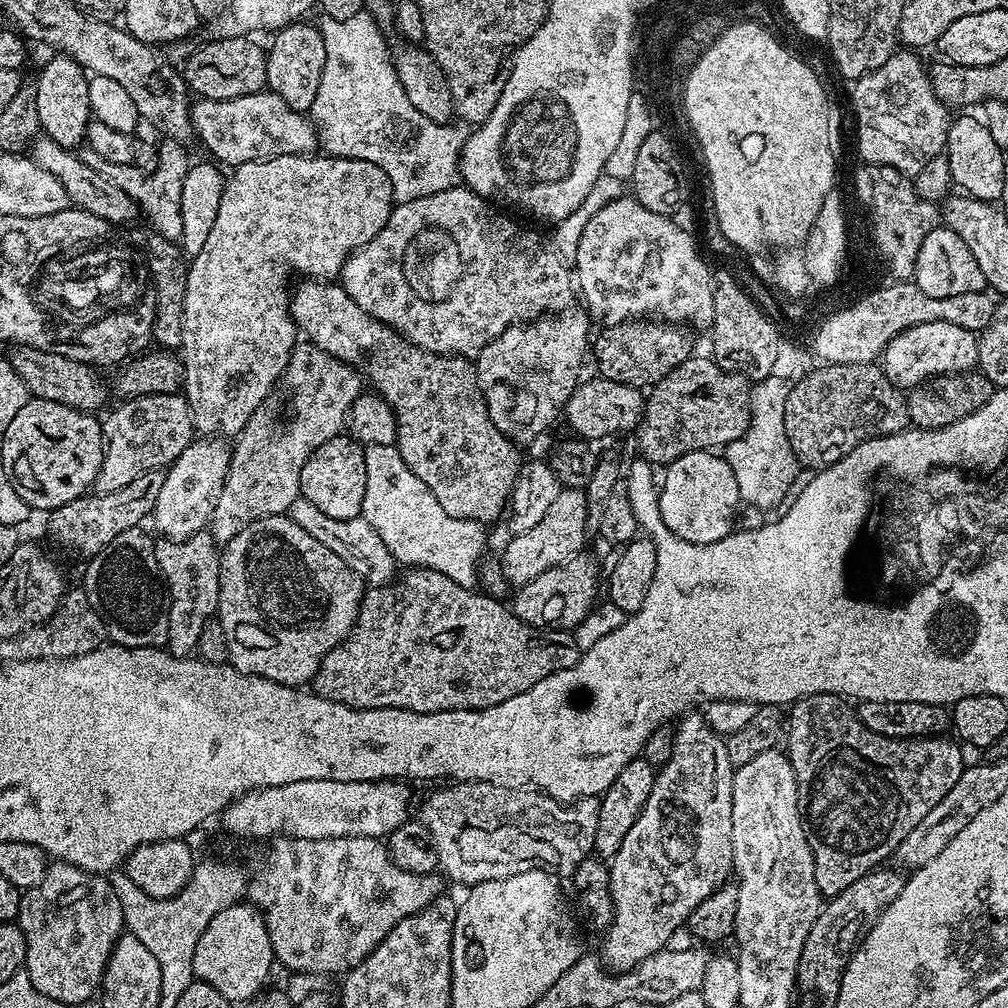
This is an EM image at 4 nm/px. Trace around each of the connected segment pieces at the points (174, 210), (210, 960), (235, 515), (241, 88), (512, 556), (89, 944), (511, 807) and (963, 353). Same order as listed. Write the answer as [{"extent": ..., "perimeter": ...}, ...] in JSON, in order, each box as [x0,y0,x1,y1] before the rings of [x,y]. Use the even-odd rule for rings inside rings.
[{"extent":[83,138,190,242],"perimeter":[[[173,138],[165,139],[165,144],[160,148],[160,161],[156,164],[156,169],[152,173],[143,172],[136,168],[135,163],[115,164],[106,162],[106,158],[98,158],[90,150],[83,153],[83,160],[86,166],[98,170],[114,186],[126,190],[130,198],[136,203],[137,209],[152,223],[151,231],[157,236],[178,242],[182,238],[182,184],[186,182],[186,174],[190,167],[188,152],[184,149],[185,145]]]},{"extent":[193,902,274,1002],"perimeter":[[[237,902],[220,911],[198,938],[198,946],[194,946],[193,977],[208,983],[229,1002],[259,997],[272,968],[274,957],[264,917],[259,908],[248,902]]]},{"extent":[210,346,362,545],"perimeter":[[[297,346],[292,349],[288,368],[282,377],[283,387],[288,387],[288,392],[292,395],[288,400],[288,432],[280,432],[280,424],[276,421],[275,414],[268,409],[268,406],[261,406],[231,445],[232,461],[228,467],[224,489],[214,506],[210,521],[212,539],[217,545],[228,544],[230,538],[234,538],[234,534],[238,534],[238,530],[245,524],[267,516],[282,516],[291,509],[298,498],[302,466],[306,466],[310,454],[314,454],[314,450],[318,450],[322,442],[341,435],[345,431],[348,411],[362,394],[362,388],[360,388],[362,377],[355,368],[350,367],[349,364],[343,364],[341,360],[335,360],[329,352],[324,352],[321,348],[307,347]]]},{"extent":[184,35,266,100],"perimeter":[[[225,35],[224,40],[212,40],[204,44],[184,64],[184,76],[188,84],[205,100],[229,100],[242,98],[246,94],[258,94],[265,91],[266,62],[265,49],[255,44],[255,39],[244,36]]]},{"extent":[504,488,588,586],"perimeter":[[[565,488],[558,494],[544,517],[530,530],[513,535],[504,550],[505,576],[514,586],[533,581],[546,570],[568,561],[572,556],[583,551],[583,544],[588,540],[587,498],[583,489]]]},{"extent":[18,863,125,1006],"perimeter":[[[49,863],[42,882],[21,895],[18,923],[26,938],[23,967],[34,990],[70,1006],[84,1004],[95,992],[97,995],[101,991],[108,959],[116,939],[125,931],[118,894],[114,894],[111,883],[103,875],[87,872],[73,864]]]},{"extent":[418,780,599,884],"perimeter":[[[481,780],[452,782],[447,786],[449,788],[440,788],[425,798],[418,819],[426,826],[426,830],[430,830],[442,872],[444,868],[443,875],[448,875],[456,884],[481,884],[535,868],[560,878],[568,878],[583,860],[593,855],[598,834],[599,799],[585,798],[564,804],[553,796],[547,796],[546,793],[528,786],[507,788]]]},{"extent":[882,322,980,390],"perimeter":[[[922,322],[902,330],[886,345],[882,353],[882,367],[894,387],[911,390],[934,376],[973,371],[980,363],[979,345],[977,333],[954,326],[954,322]]]}]

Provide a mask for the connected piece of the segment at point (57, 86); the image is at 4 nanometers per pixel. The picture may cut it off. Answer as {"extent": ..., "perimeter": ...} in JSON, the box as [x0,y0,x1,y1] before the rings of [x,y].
{"extent":[34,54,93,149],"perimeter":[[[56,54],[56,57],[41,70],[40,77],[34,81],[41,133],[58,142],[58,146],[75,149],[76,144],[85,143],[88,126],[93,119],[88,82],[89,77],[85,69],[67,54]]]}

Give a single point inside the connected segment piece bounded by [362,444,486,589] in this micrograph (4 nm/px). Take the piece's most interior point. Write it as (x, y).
(418, 533)

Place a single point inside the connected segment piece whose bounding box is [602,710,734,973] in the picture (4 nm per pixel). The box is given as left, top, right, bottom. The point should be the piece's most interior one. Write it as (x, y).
(680, 851)

